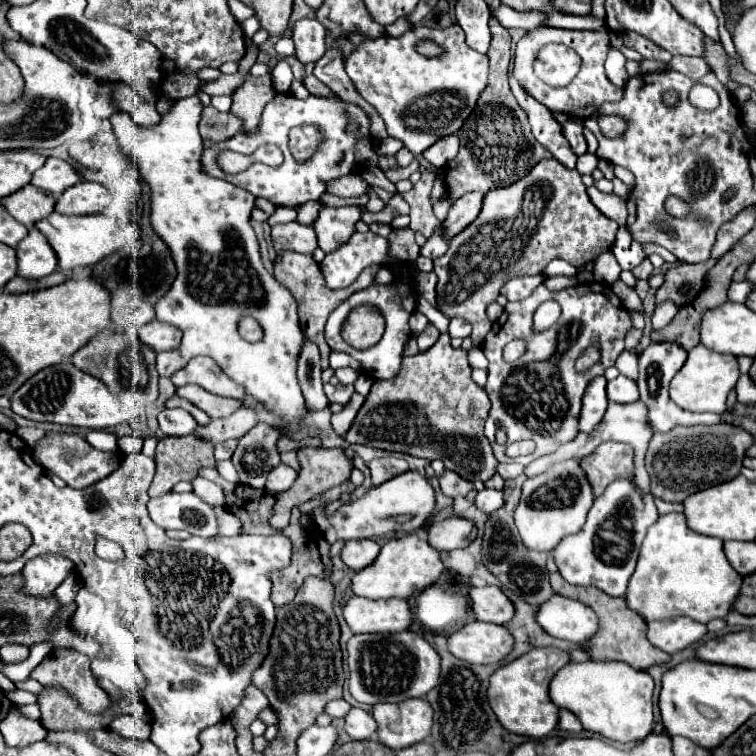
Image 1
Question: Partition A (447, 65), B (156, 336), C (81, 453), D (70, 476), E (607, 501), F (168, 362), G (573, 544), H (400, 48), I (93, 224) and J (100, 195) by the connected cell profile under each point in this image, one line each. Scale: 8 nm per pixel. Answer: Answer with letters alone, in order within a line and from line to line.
A H
B
C D
E G
F
I
J

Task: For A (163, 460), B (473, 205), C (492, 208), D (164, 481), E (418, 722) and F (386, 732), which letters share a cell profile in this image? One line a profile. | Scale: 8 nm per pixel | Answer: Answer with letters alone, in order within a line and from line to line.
A D
B
C
E F

